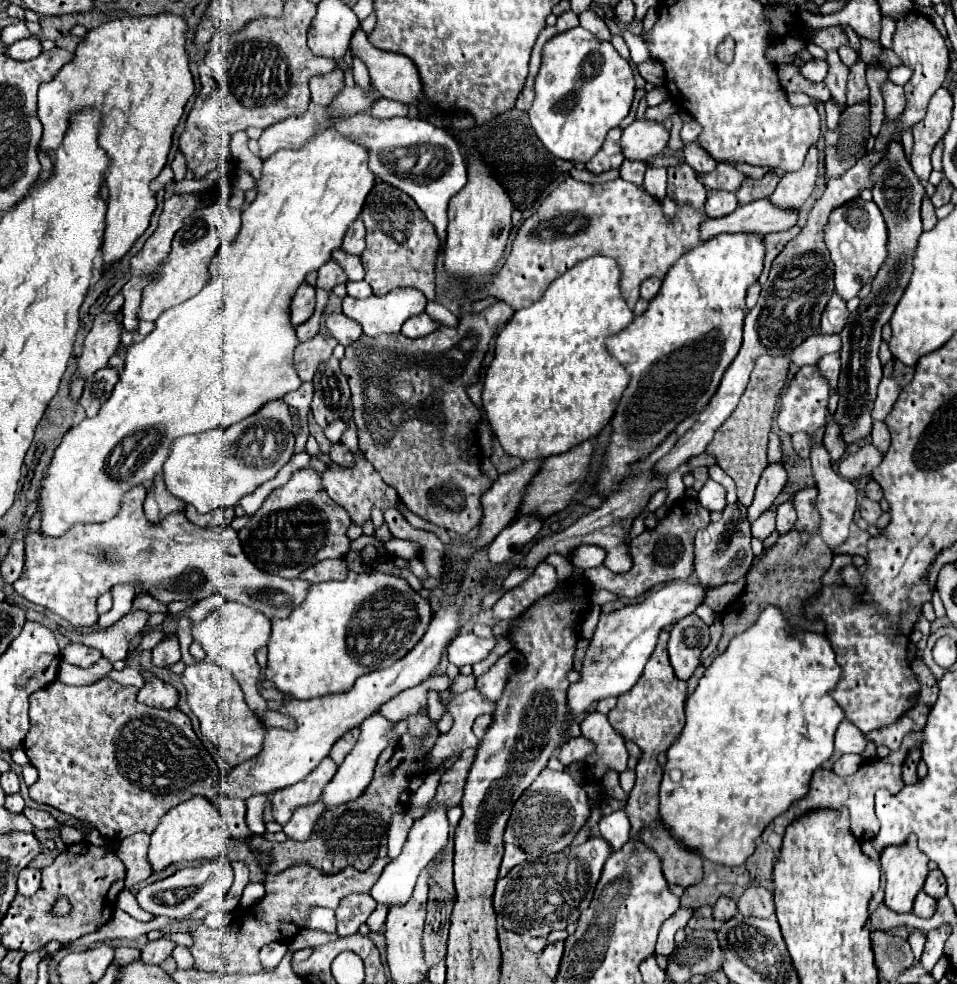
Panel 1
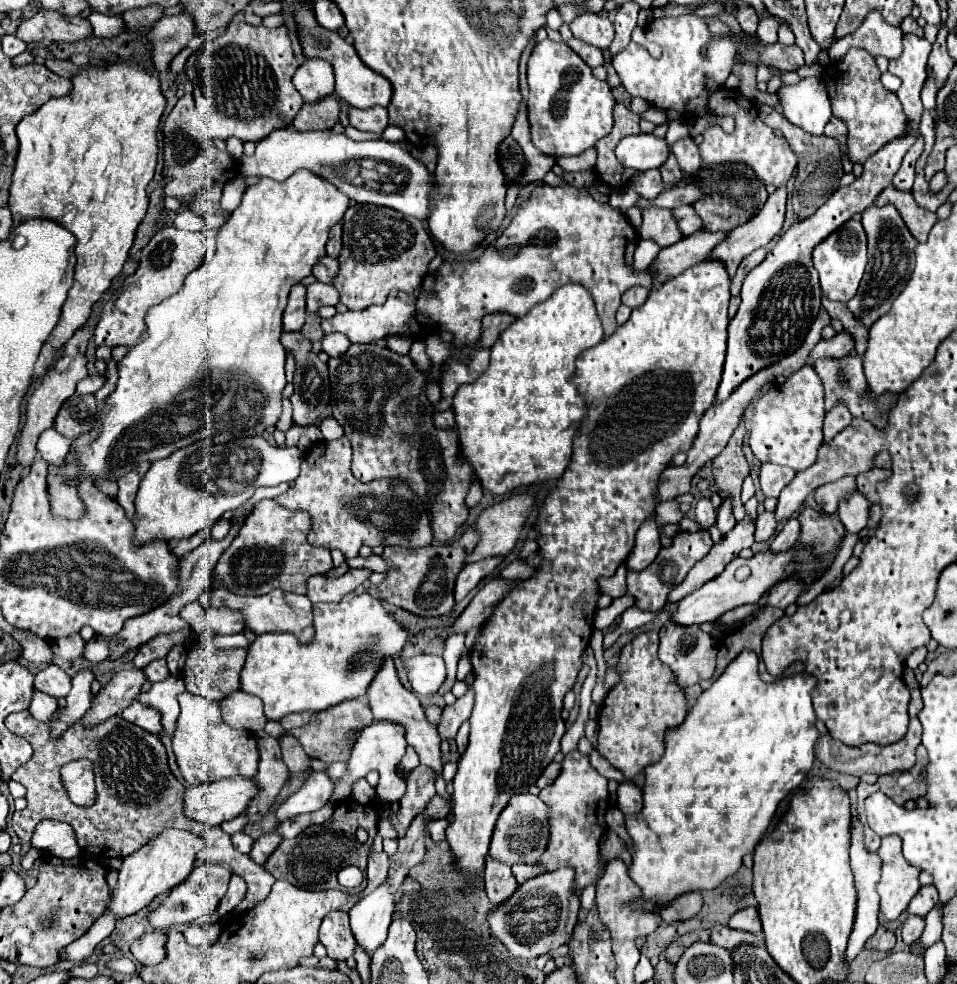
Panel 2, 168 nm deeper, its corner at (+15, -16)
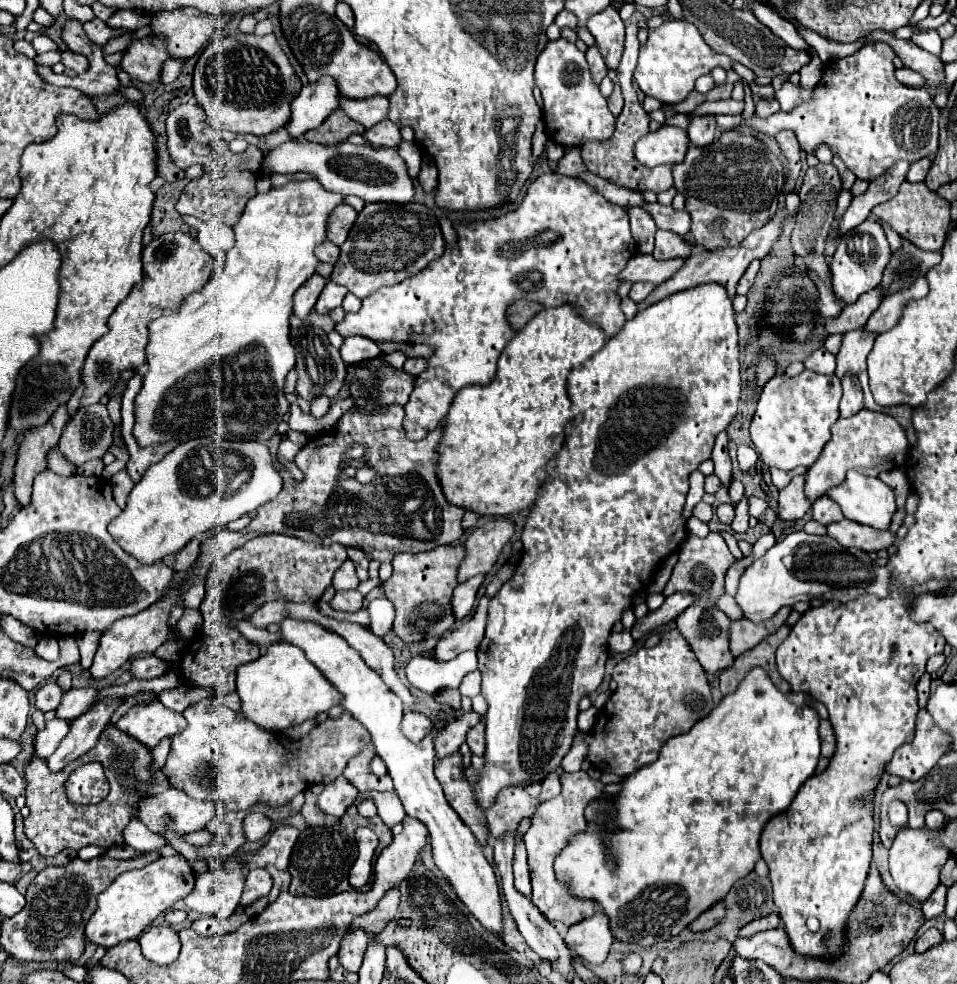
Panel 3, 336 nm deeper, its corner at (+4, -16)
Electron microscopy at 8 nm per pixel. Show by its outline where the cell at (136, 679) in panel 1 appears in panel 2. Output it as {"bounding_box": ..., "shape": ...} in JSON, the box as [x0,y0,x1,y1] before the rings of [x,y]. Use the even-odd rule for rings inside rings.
{"bounding_box":[137,676,185,734],"shape":[[[169,676],[163,682],[157,682],[151,686],[149,692],[141,692],[137,696],[137,700],[145,706],[153,706],[161,712],[163,716],[163,730],[173,734],[175,730],[175,720],[179,716],[179,702],[177,702],[177,694],[185,690],[185,684],[179,676]]]}

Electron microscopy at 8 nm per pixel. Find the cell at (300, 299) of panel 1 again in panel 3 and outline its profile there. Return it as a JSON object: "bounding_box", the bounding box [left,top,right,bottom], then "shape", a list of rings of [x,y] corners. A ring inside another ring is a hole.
{"bounding_box":[294,274,326,318],"shape":[[[314,274],[310,280],[304,282],[304,286],[298,288],[298,292],[294,294],[294,312],[300,318],[306,318],[310,314],[310,310],[314,308],[320,292],[326,286],[326,278],[322,278],[320,274]]]}

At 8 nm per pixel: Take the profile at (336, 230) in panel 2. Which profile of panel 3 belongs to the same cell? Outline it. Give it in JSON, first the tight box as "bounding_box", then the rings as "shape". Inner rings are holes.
{"bounding_box":[326,202,358,246],"shape":[[[346,202],[338,204],[328,216],[328,232],[326,232],[328,240],[334,242],[336,246],[340,246],[346,240],[356,216],[358,216],[358,212],[352,206],[348,206]]]}

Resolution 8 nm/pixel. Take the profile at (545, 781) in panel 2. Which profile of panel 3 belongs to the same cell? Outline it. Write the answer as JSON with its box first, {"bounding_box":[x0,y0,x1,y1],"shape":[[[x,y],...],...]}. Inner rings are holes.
{"bounding_box":[536,772,560,802],"shape":[[[552,772],[552,776],[546,776],[540,786],[542,786],[542,792],[540,792],[540,796],[536,798],[538,802],[546,802],[546,800],[556,798],[556,796],[560,794],[560,778],[558,778],[558,774]]]}

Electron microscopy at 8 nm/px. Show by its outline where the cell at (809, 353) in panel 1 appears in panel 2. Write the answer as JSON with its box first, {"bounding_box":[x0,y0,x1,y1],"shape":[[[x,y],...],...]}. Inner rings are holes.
{"bounding_box":[807,330,855,364],"shape":[[[845,330],[839,332],[835,338],[831,340],[821,340],[809,354],[807,358],[807,364],[815,364],[817,360],[821,358],[843,358],[847,356],[849,352],[853,352],[855,348],[855,342],[851,338],[851,334],[847,334]]]}

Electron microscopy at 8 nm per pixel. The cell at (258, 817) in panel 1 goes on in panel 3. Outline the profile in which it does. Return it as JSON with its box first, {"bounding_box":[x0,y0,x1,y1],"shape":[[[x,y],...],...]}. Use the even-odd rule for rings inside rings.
{"bounding_box":[184,867,245,920],"shape":[[[245,867],[226,868],[218,872],[210,870],[196,878],[194,890],[184,898],[190,910],[206,916],[218,916],[222,920],[230,918],[240,904],[240,894],[244,888]]]}

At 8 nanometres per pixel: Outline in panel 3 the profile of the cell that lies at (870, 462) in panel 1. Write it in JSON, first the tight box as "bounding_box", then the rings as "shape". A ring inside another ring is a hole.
{"bounding_box":[812,496,844,526],"shape":[[[822,496],[812,504],[812,520],[820,522],[824,526],[840,522],[842,518],[844,516],[842,516],[840,508],[836,508],[836,504],[832,504],[832,500],[828,500],[828,496]]]}

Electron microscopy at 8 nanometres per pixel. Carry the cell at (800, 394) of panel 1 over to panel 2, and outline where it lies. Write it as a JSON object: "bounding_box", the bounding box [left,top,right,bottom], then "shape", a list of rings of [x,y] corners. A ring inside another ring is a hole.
{"bounding_box":[749,366,823,472],"shape":[[[803,366],[783,384],[775,384],[755,402],[755,412],[749,422],[749,446],[761,462],[775,462],[801,472],[813,464],[817,450],[823,444],[823,388],[813,366]]]}

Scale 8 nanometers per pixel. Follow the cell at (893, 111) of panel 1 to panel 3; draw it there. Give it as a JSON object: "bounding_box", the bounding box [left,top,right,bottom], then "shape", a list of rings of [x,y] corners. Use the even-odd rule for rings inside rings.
{"bounding_box":[716,42,940,182],"shape":[[[886,42],[866,44],[856,54],[846,56],[842,60],[836,60],[836,62],[830,62],[828,64],[830,76],[826,76],[826,68],[824,68],[824,74],[822,74],[820,82],[816,84],[812,102],[800,104],[792,112],[782,112],[780,110],[778,114],[772,114],[770,118],[752,116],[752,118],[744,120],[742,114],[736,114],[736,116],[720,114],[720,116],[716,116],[716,122],[724,130],[744,126],[744,128],[752,128],[752,130],[756,130],[764,136],[774,136],[780,130],[792,130],[804,152],[814,154],[820,144],[826,144],[832,150],[832,154],[842,158],[846,168],[852,170],[856,174],[856,178],[868,180],[868,182],[882,176],[898,160],[906,160],[910,164],[918,162],[922,158],[934,160],[936,150],[938,150],[938,116],[940,116],[940,110],[934,104],[934,100],[930,98],[926,88],[908,88],[908,86],[904,86],[896,80],[894,64],[892,64],[894,56],[896,54],[892,52],[890,44],[886,44]]]}

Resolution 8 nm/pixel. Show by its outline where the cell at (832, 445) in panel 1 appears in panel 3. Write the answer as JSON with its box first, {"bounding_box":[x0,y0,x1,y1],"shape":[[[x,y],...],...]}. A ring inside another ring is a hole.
{"bounding_box":[840,374,864,418],"shape":[[[852,374],[842,376],[842,388],[844,388],[844,396],[840,402],[840,416],[848,418],[864,408],[862,388],[860,388],[860,382],[856,380],[856,376],[852,376]]]}

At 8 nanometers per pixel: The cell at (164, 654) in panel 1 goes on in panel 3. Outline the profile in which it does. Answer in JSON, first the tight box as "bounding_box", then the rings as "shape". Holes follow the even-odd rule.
{"bounding_box":[46,698,120,772],"shape":[[[104,698],[96,704],[96,708],[88,710],[80,716],[72,726],[64,740],[58,744],[52,756],[46,758],[50,772],[60,772],[68,762],[76,760],[78,756],[86,754],[90,748],[96,746],[102,730],[106,728],[110,716],[118,710],[120,698]]]}

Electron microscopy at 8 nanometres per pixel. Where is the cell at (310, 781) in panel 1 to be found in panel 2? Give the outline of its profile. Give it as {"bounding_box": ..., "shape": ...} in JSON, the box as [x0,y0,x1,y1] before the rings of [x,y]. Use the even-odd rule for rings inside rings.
{"bounding_box":[275,772,333,822],"shape":[[[311,772],[303,788],[299,788],[293,796],[289,796],[275,810],[275,816],[279,822],[283,822],[297,814],[315,812],[329,802],[329,792],[333,792],[333,782],[329,780],[329,776],[325,772]]]}

